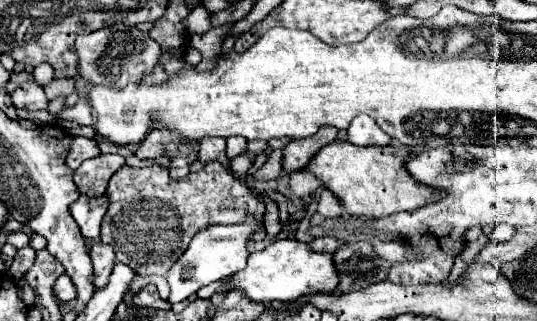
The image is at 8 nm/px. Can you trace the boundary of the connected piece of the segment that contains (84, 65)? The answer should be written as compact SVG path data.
M113 24L109 28L95 30L91 34L81 34L75 40L75 50L79 56L79 68L77 74L93 84L109 84L115 88L125 88L131 82L141 80L145 74L149 74L155 66L155 62L161 56L161 48L155 40L149 38L147 32L141 32L131 26Z

